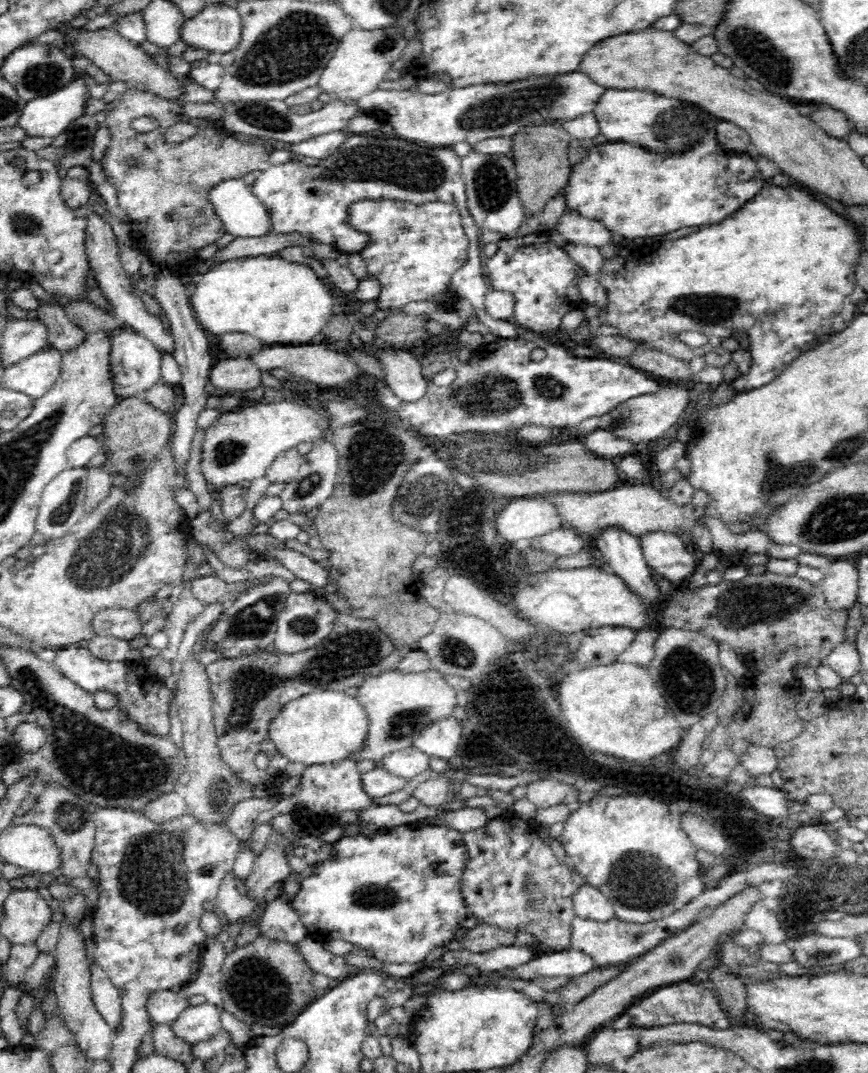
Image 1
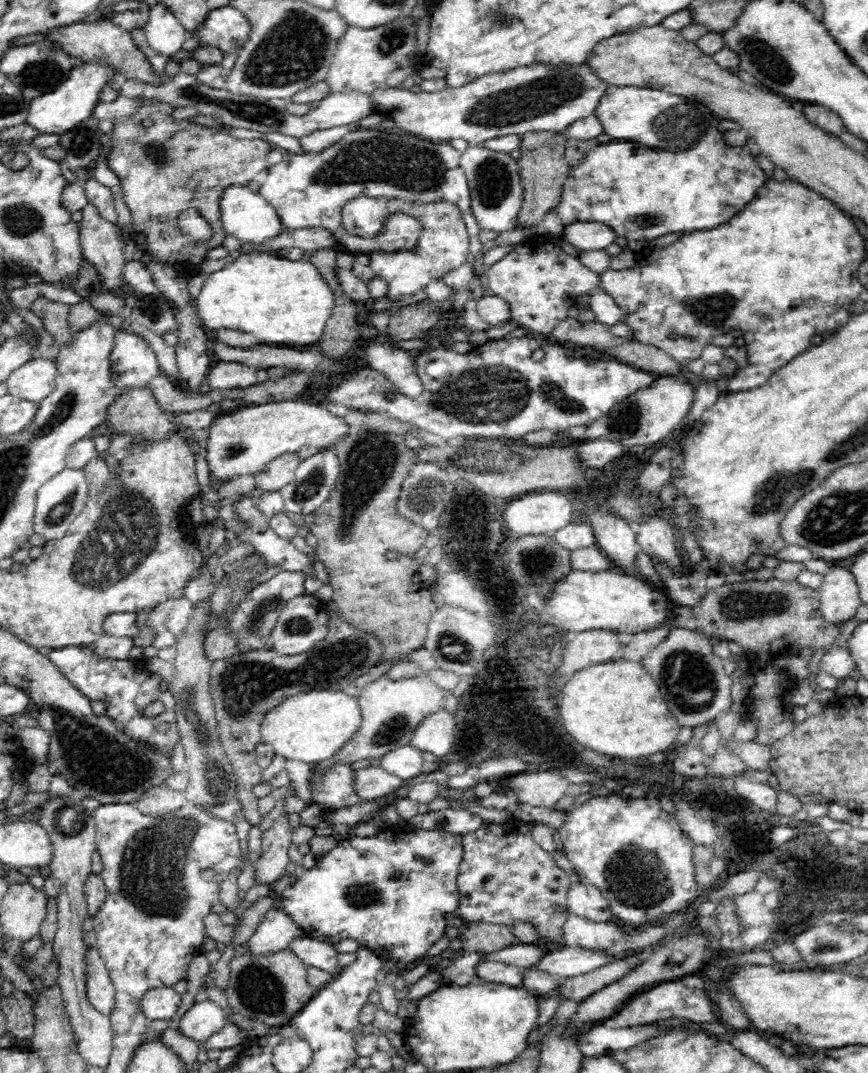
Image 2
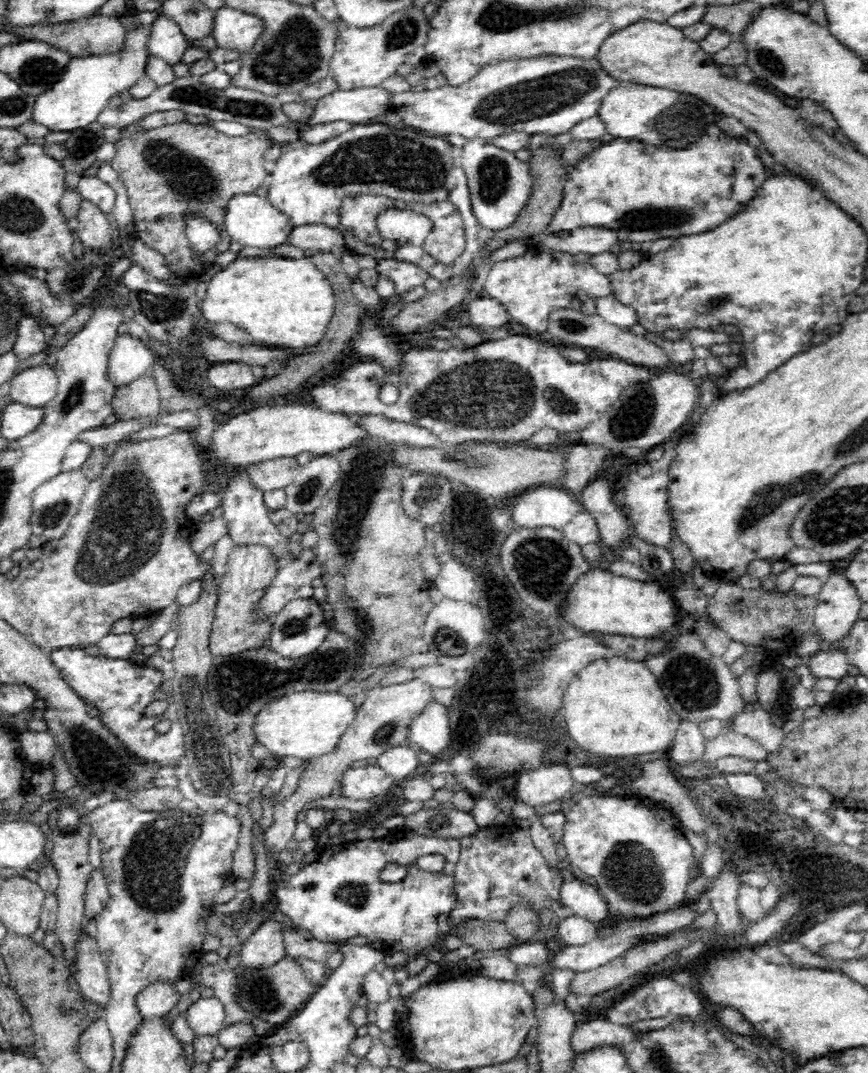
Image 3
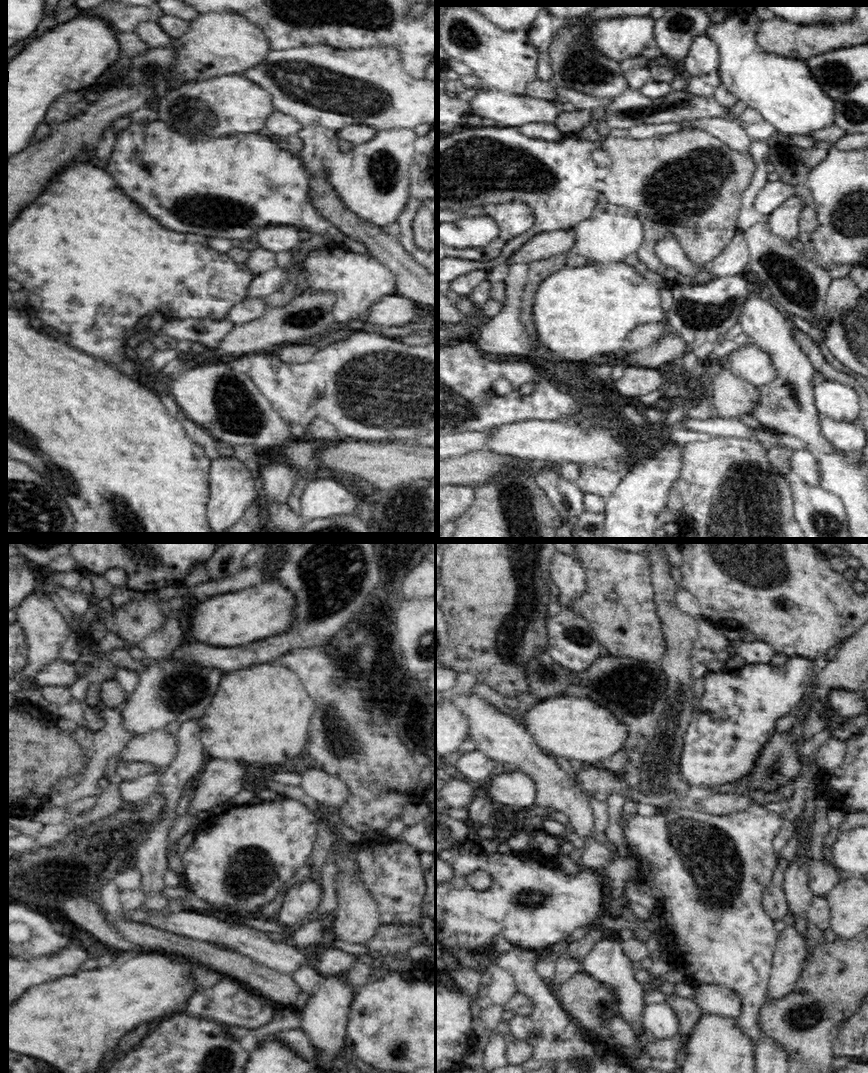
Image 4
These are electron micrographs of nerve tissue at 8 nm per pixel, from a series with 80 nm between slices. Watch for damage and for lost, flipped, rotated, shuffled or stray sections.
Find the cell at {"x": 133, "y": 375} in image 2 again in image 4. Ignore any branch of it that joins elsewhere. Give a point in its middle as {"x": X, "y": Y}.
{"x": 749, "y": 364}

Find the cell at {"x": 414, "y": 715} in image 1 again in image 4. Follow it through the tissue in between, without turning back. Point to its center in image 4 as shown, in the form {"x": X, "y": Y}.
{"x": 498, "y": 736}

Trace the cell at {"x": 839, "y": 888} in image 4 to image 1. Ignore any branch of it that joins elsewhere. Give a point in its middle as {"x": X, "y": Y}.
{"x": 25, "y": 914}

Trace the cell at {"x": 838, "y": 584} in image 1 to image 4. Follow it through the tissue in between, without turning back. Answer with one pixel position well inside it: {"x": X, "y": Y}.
{"x": 45, "y": 630}

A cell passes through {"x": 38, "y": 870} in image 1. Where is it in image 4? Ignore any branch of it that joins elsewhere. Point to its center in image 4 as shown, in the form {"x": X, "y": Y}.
{"x": 860, "y": 851}

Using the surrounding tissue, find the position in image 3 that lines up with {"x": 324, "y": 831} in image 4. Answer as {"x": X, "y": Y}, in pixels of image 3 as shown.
{"x": 552, "y": 824}

